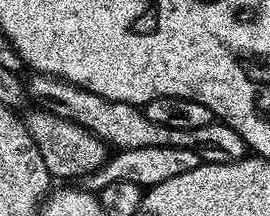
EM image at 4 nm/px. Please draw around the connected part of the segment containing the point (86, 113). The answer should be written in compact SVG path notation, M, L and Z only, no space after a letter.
M33 75L30 78L27 81L27 97L30 102L34 101L32 104L36 108L91 131L114 150L135 147L187 147L195 151L195 155L199 155L206 165L235 163L247 156L247 146L239 131L216 119L207 127L195 127L195 131L175 131L175 127L162 127L159 123L147 119L144 108L103 99L91 91L80 89L70 81L64 81L62 77Z

